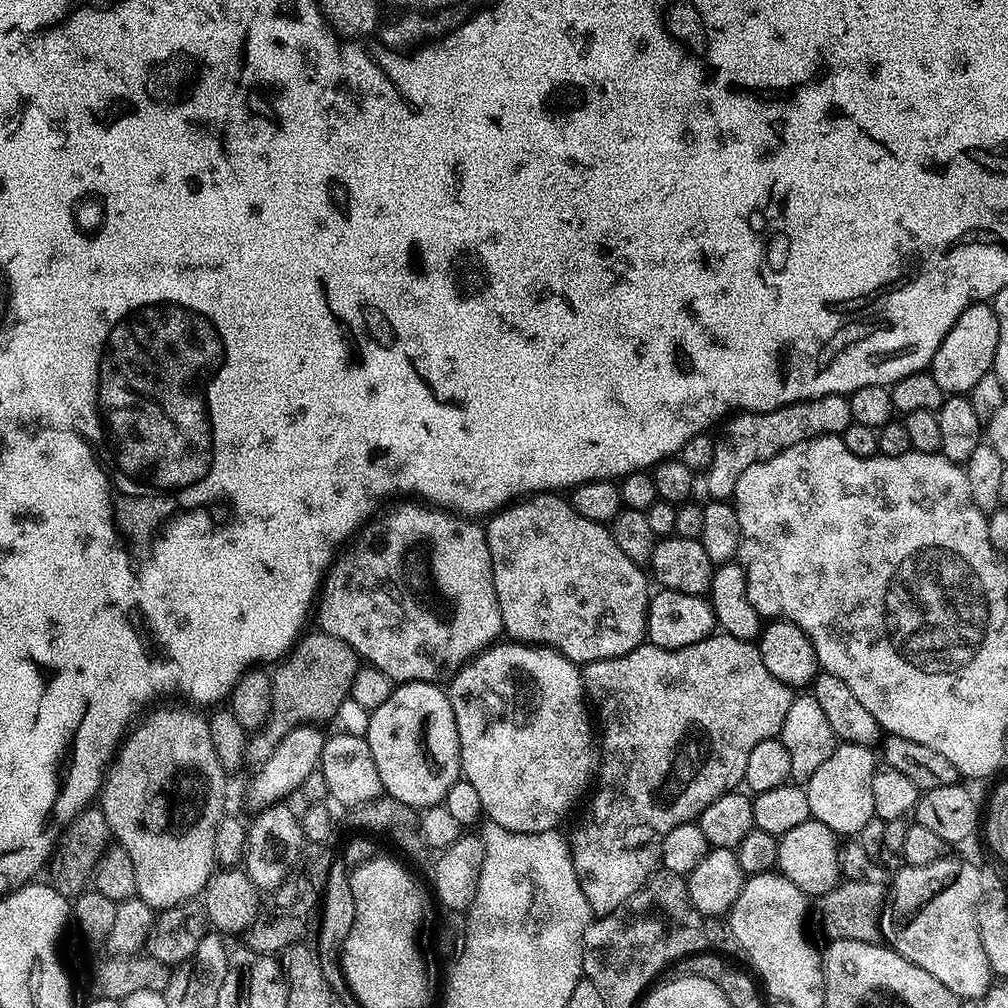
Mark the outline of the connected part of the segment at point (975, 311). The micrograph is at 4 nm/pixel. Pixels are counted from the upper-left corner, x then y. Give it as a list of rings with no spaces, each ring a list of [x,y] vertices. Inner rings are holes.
[[[981,302],[972,304],[954,322],[950,334],[938,346],[934,354],[930,371],[934,382],[946,394],[968,394],[986,373],[992,371],[994,354],[998,346],[998,318],[996,317],[995,307],[991,303]]]

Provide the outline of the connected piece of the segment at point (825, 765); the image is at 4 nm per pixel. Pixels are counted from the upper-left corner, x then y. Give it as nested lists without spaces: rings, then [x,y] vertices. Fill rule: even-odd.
[[[837,743],[836,749],[814,770],[806,782],[811,819],[822,822],[840,838],[852,838],[875,817],[874,794],[870,794],[872,771],[878,766],[878,756],[867,744]]]

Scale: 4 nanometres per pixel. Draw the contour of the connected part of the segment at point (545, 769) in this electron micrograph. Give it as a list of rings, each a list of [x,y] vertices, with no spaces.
[[[497,642],[480,653],[475,660],[469,661],[451,677],[447,685],[448,700],[454,710],[454,722],[458,726],[458,742],[460,743],[460,770],[463,779],[474,786],[478,799],[482,802],[484,816],[491,823],[502,826],[506,830],[515,832],[550,832],[555,825],[576,804],[576,799],[588,784],[588,779],[594,776],[594,724],[588,721],[588,712],[584,709],[586,697],[584,694],[584,679],[577,665],[565,656],[551,650],[533,650],[528,646],[521,646],[515,642]]]

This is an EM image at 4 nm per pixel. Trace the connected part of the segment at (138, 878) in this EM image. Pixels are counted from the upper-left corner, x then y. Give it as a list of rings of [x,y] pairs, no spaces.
[[[180,708],[150,717],[140,729],[137,727],[127,737],[102,785],[98,804],[108,823],[109,833],[115,839],[117,836],[119,847],[130,854],[130,862],[134,862],[136,896],[153,910],[176,908],[195,901],[218,868],[214,858],[214,834],[226,815],[226,773],[211,745],[208,723],[207,719],[202,720]]]

